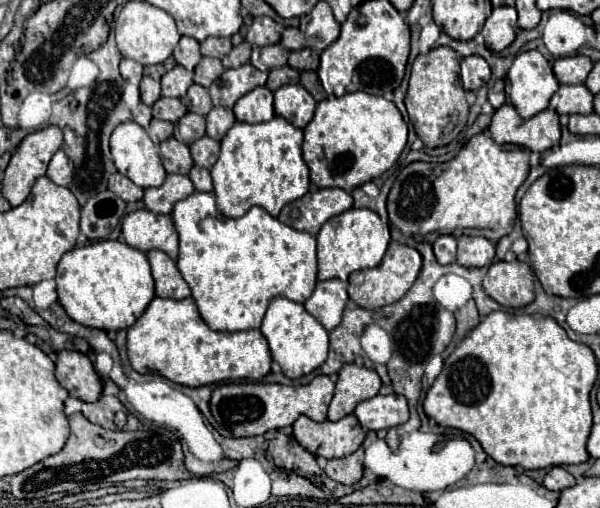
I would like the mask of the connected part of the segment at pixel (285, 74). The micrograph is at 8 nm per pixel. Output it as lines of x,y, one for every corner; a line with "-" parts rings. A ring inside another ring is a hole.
283,66
283,68
275,68
269,72
269,80
267,80
267,88
271,92
275,92
277,88
285,86
285,84
297,84
299,82
299,72
295,68

